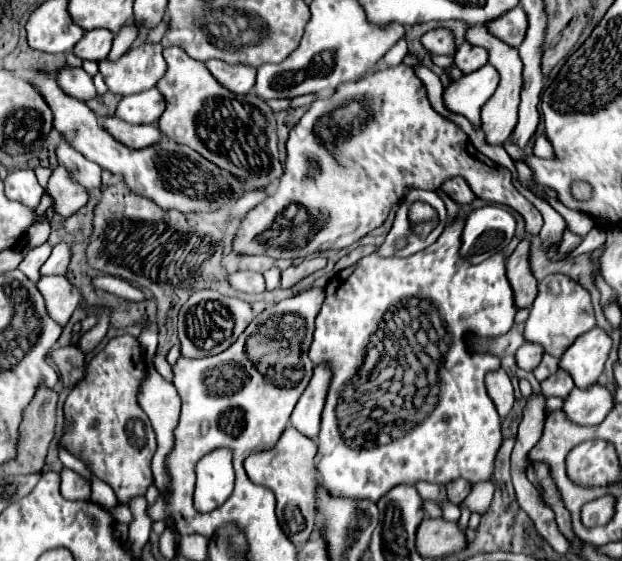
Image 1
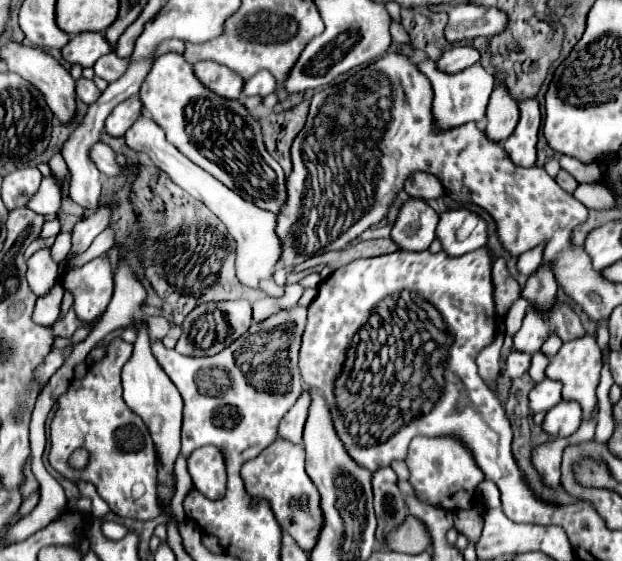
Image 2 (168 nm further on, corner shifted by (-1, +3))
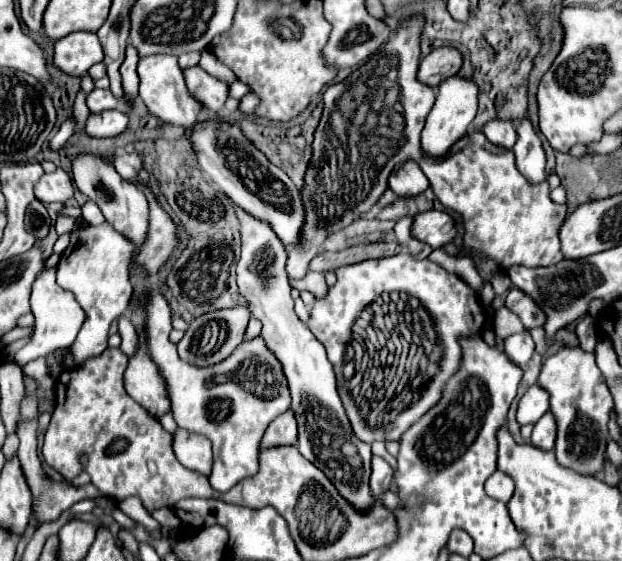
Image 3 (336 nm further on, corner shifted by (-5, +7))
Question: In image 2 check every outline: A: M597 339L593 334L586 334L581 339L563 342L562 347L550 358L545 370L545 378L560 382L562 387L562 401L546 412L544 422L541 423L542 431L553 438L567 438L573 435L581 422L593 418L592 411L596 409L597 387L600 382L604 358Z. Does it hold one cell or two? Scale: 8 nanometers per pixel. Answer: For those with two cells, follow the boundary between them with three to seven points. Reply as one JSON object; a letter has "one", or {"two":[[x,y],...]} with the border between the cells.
{"A":{"two":[[563,400],[574,400],[579,405],[583,421]]}}

